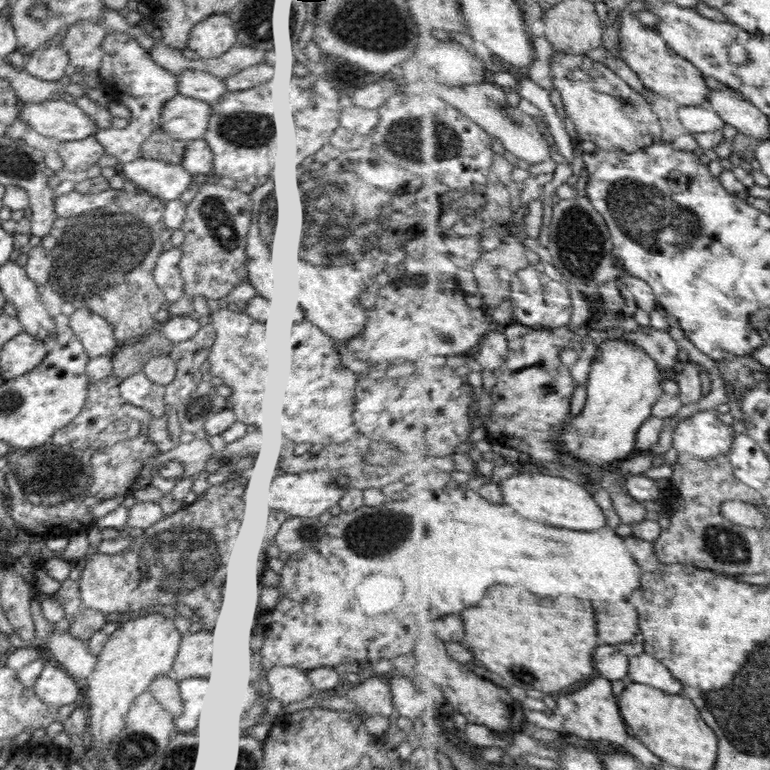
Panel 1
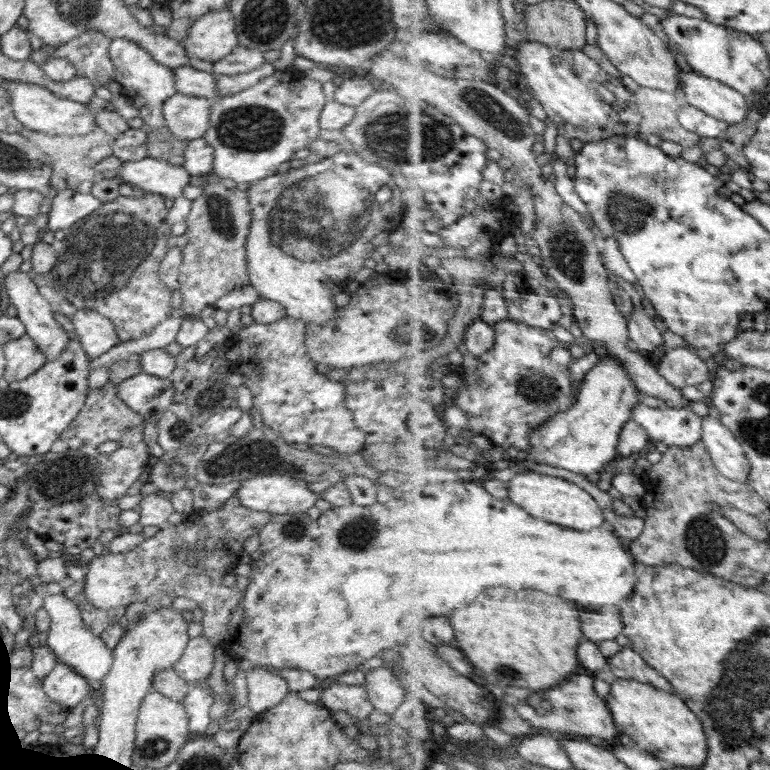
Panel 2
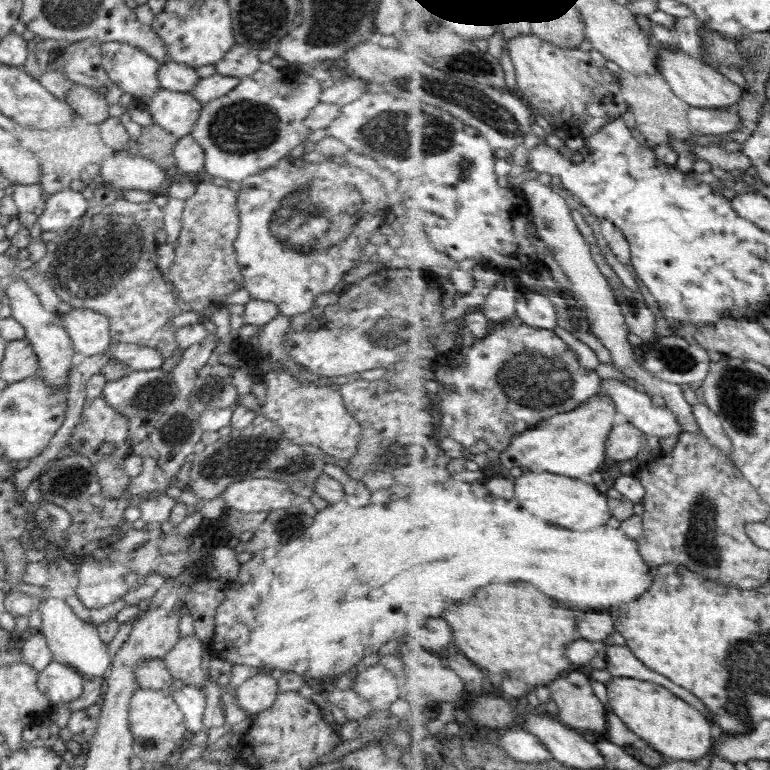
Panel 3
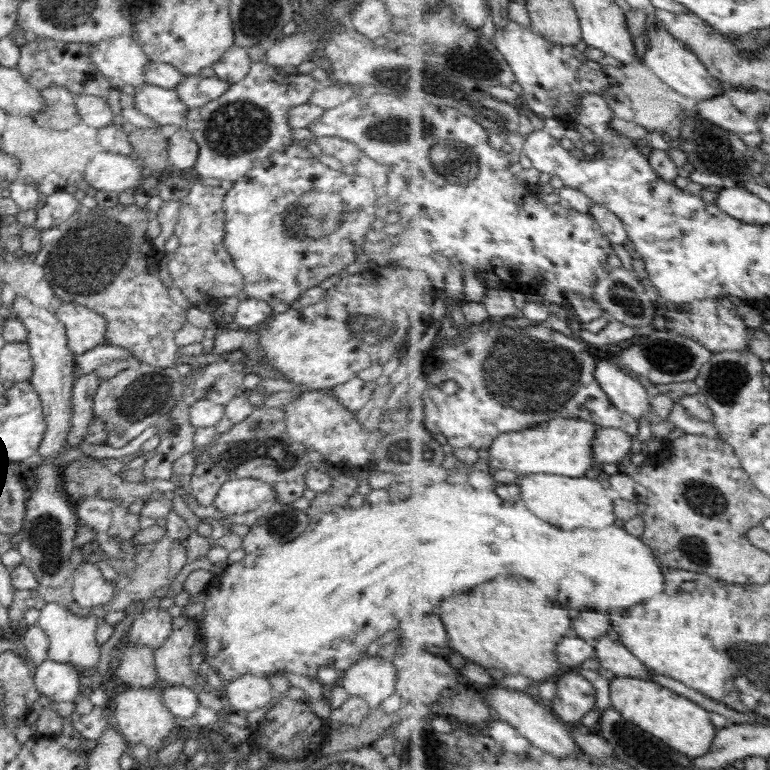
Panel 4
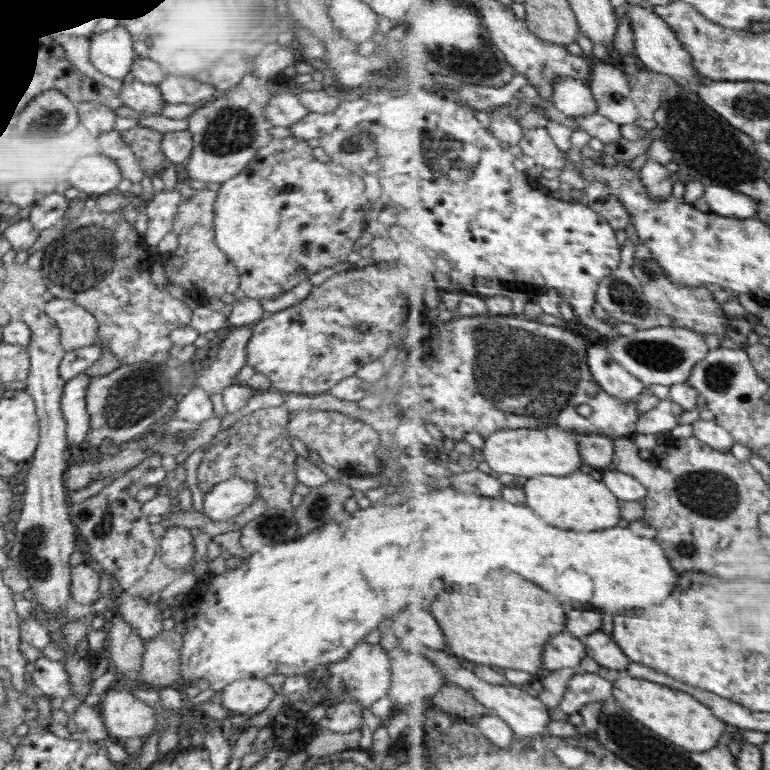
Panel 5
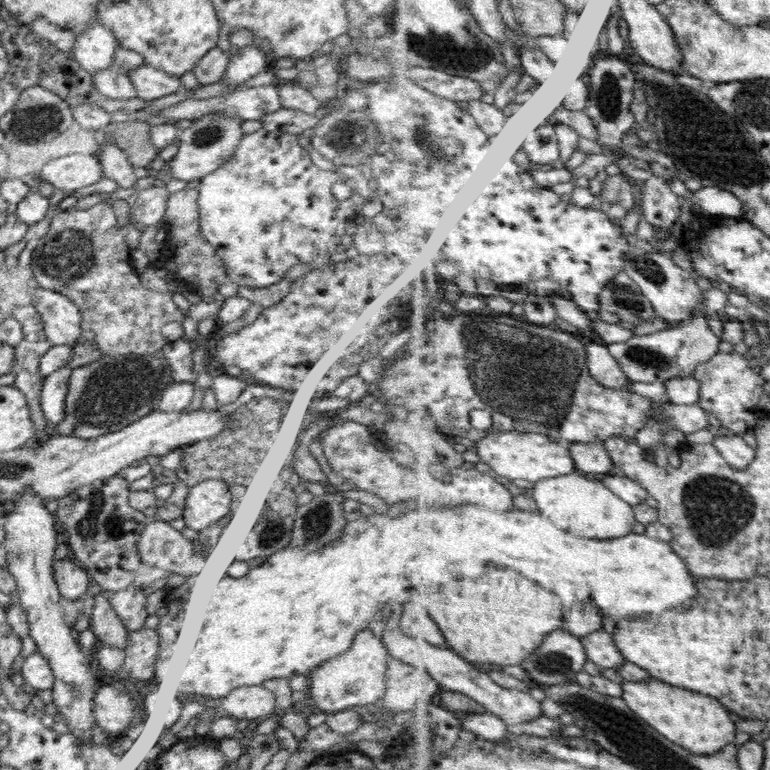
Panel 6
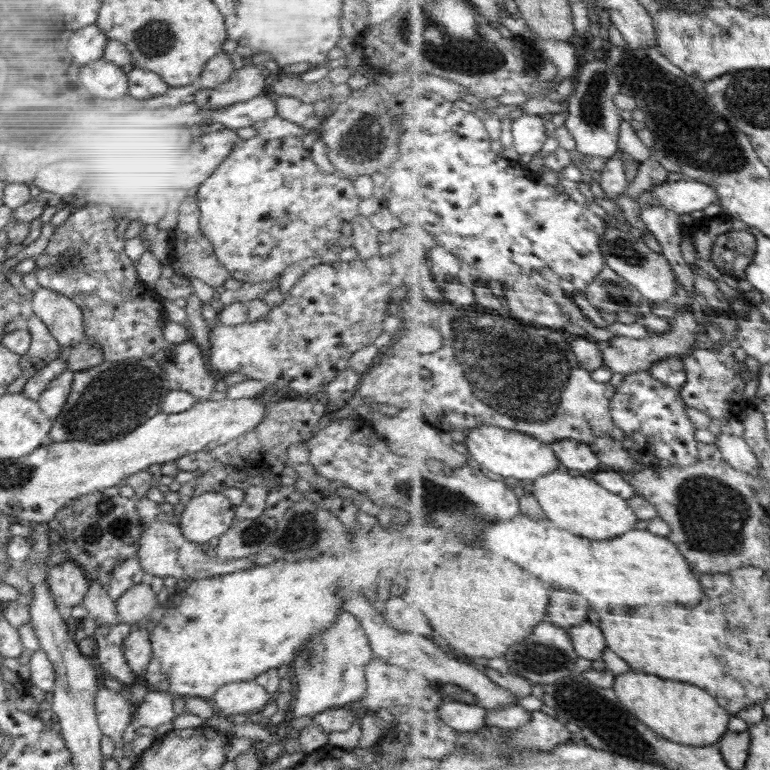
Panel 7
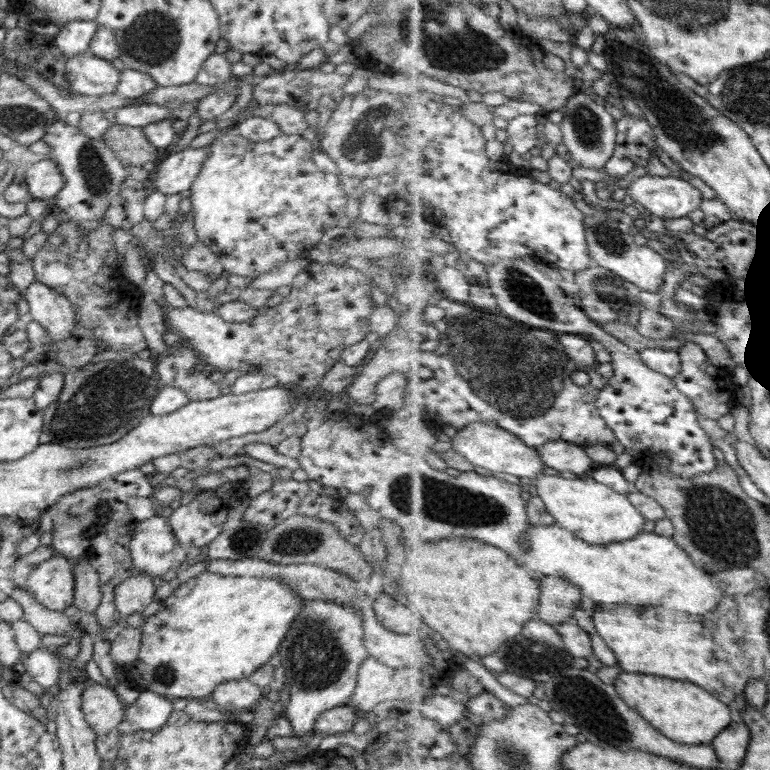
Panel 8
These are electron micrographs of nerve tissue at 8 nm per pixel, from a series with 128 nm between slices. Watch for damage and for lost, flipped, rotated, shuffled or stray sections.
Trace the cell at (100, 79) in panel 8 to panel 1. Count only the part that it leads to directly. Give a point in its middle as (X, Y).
(184, 120)

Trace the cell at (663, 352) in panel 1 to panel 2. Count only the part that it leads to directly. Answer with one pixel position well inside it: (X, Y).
(643, 331)

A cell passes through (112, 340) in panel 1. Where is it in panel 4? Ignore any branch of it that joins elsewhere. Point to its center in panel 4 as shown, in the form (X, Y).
(86, 329)

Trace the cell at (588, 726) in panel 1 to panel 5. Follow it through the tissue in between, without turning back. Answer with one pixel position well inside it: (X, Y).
(588, 688)

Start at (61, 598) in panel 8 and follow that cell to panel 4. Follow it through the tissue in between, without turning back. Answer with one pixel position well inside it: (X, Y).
(89, 588)

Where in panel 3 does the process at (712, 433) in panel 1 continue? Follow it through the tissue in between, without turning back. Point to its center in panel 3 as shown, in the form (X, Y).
(636, 407)

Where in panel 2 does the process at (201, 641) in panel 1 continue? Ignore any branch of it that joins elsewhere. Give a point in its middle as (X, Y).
(196, 665)

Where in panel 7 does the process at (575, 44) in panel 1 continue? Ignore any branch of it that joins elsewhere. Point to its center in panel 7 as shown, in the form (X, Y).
(549, 14)

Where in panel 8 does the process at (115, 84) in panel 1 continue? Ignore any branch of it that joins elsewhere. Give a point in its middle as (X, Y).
(75, 39)

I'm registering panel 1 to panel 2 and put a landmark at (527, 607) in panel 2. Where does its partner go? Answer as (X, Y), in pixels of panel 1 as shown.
(533, 607)

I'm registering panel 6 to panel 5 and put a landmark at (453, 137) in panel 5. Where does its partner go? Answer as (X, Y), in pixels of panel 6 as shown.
(442, 130)

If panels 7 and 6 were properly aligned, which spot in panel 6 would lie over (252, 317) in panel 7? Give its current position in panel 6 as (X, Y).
(246, 313)

